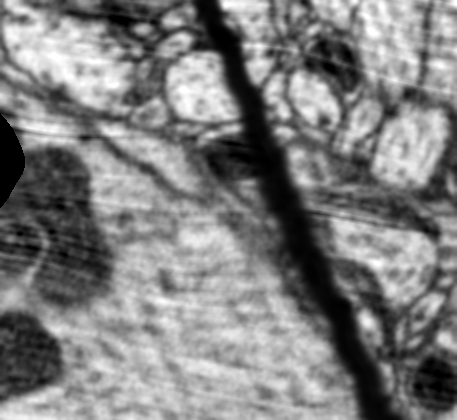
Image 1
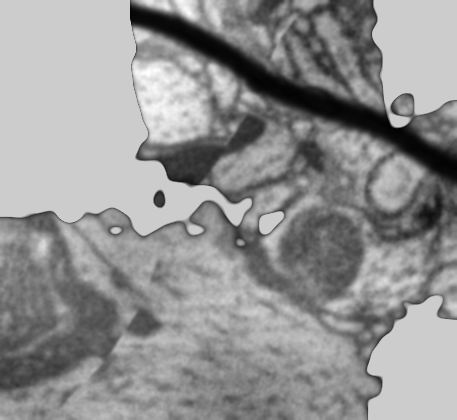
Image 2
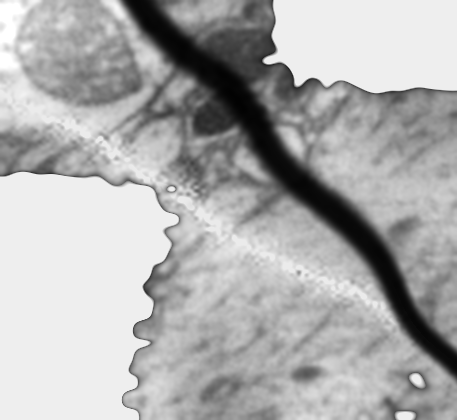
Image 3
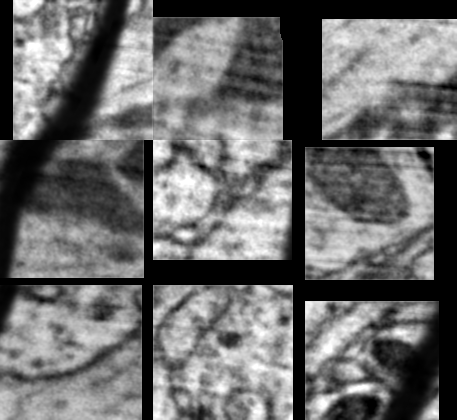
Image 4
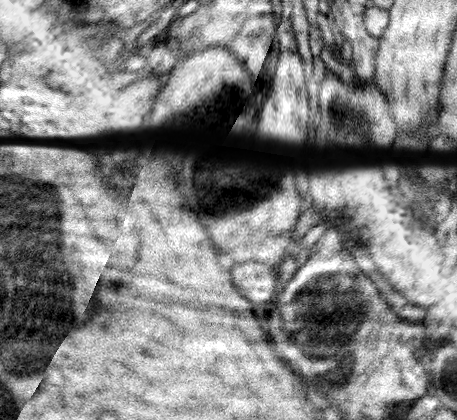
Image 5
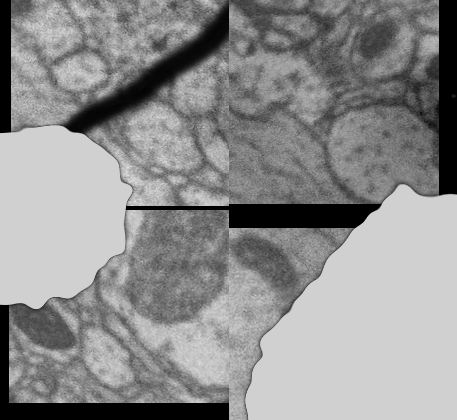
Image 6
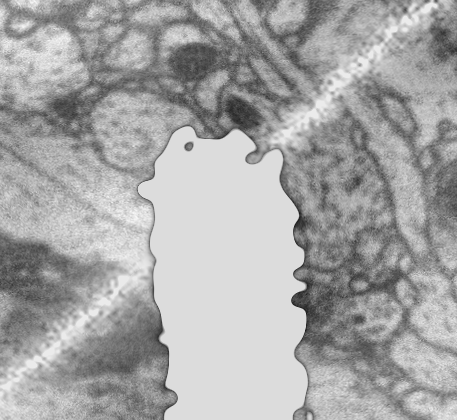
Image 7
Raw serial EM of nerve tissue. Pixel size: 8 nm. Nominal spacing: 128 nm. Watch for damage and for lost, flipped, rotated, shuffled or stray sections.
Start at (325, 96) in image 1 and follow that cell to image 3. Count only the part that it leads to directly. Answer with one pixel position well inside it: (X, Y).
(158, 144)

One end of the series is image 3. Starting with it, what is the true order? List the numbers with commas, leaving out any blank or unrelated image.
3, 6, 4, 7, 2, 5, 1

